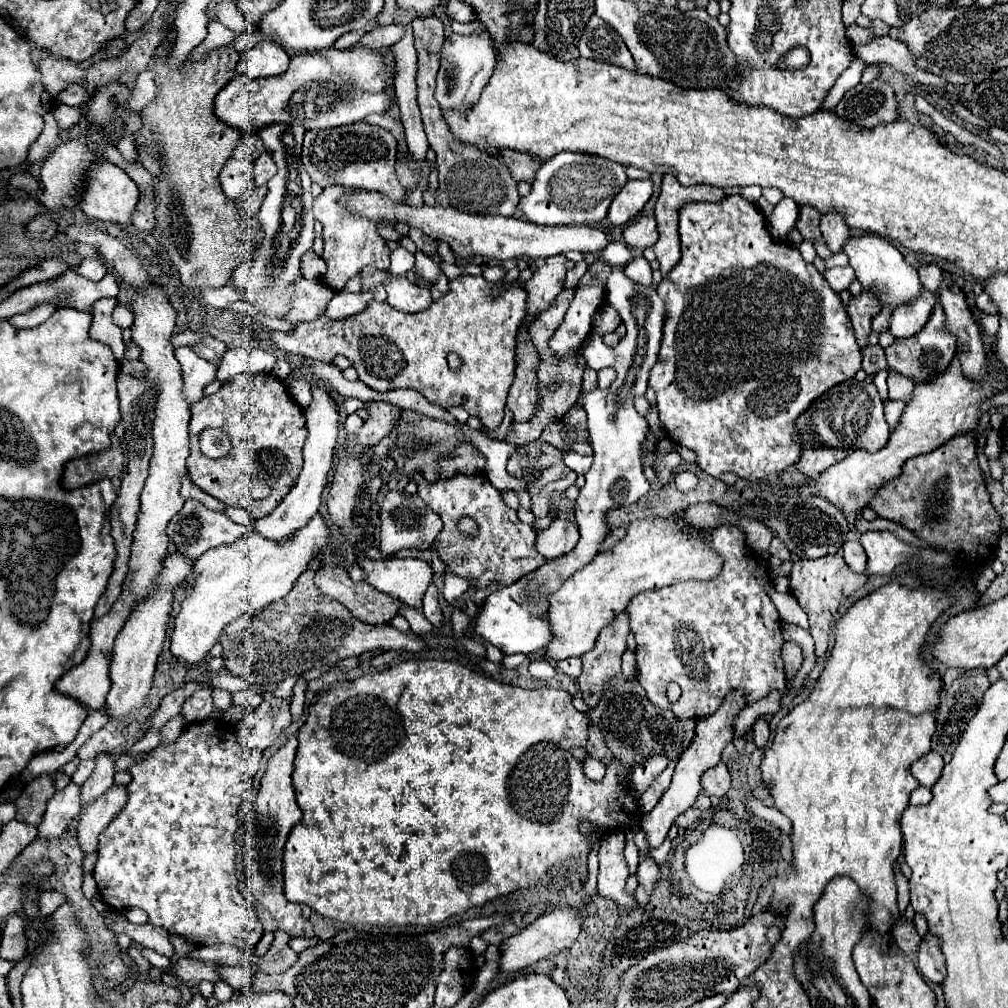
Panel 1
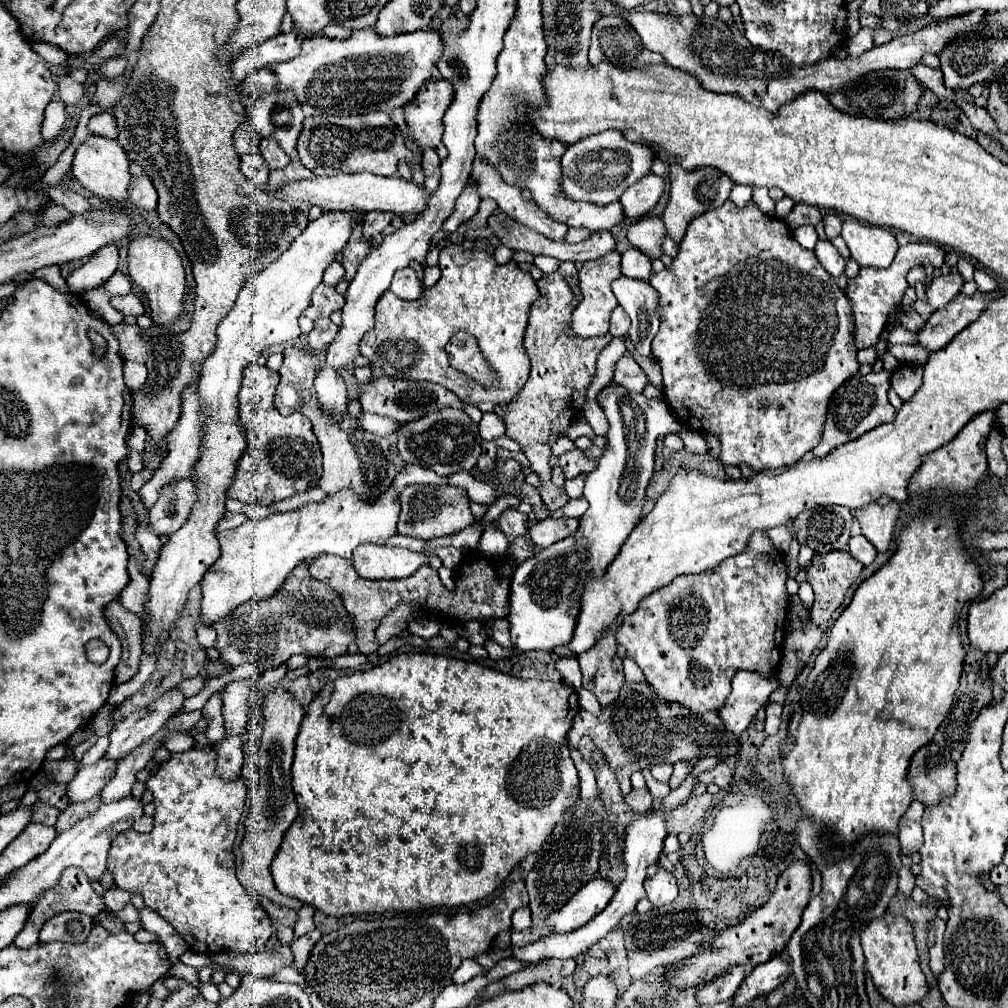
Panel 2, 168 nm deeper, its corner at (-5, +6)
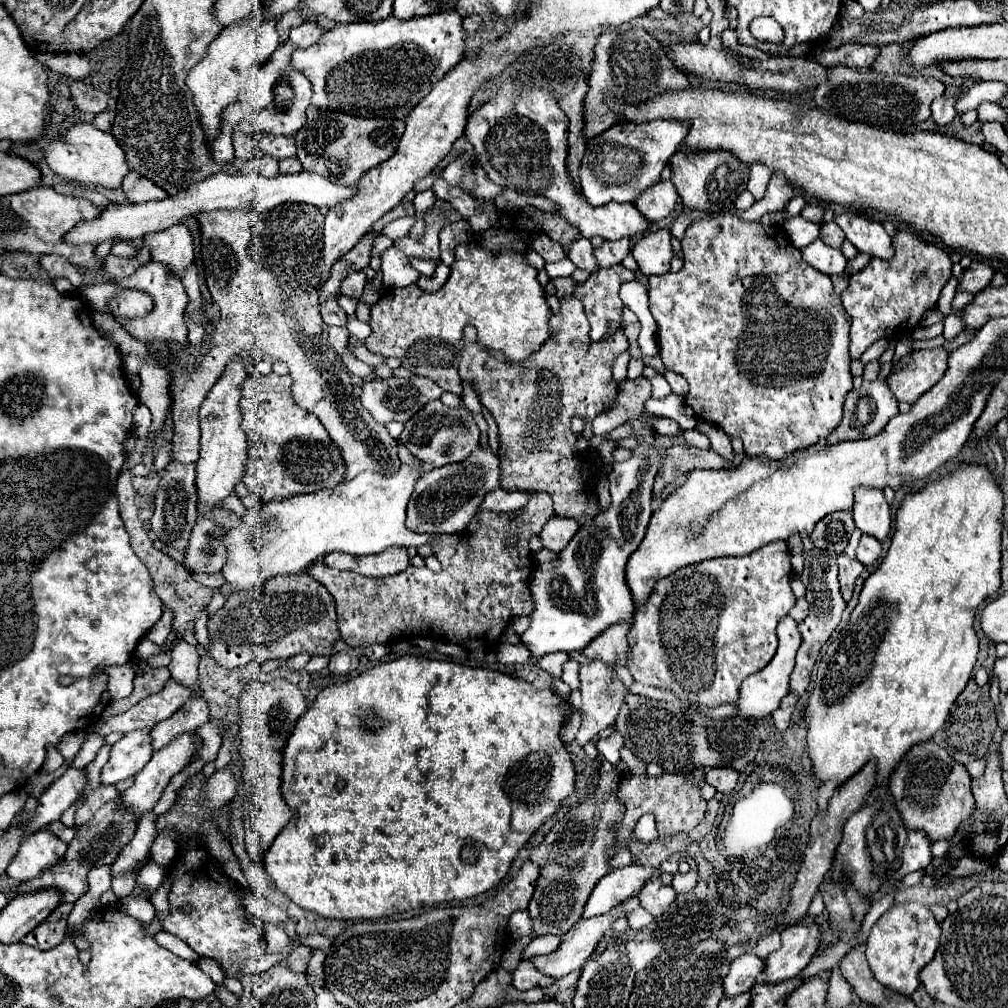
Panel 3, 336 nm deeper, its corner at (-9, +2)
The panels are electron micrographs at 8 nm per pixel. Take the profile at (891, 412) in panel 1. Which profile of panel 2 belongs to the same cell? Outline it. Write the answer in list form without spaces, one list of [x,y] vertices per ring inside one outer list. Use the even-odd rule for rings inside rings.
[[[911,363],[899,365],[899,369],[895,369],[891,377],[891,387],[903,401],[907,401],[921,387],[921,375],[923,375],[921,365],[911,365]]]

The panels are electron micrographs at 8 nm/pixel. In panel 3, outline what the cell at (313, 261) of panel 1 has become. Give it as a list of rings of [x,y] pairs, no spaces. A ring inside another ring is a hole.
[[[353,271],[349,273],[345,279],[343,279],[343,285],[341,285],[341,295],[349,295],[349,297],[361,297],[363,293],[363,287],[367,283],[367,277],[363,271]]]

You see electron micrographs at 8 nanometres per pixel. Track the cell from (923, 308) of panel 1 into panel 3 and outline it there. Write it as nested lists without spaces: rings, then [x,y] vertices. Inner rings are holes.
[[[973,261],[971,267],[965,269],[963,279],[959,281],[959,289],[961,291],[969,291],[969,293],[979,293],[985,287],[989,287],[993,273],[995,273],[995,269],[989,263]]]

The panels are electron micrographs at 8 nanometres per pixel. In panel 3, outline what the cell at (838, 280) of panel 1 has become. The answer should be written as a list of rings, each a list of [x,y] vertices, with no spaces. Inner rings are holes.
[[[821,239],[807,245],[807,249],[801,249],[801,257],[805,263],[809,263],[825,275],[841,275],[847,265],[847,259],[841,253],[841,249],[827,247]]]

